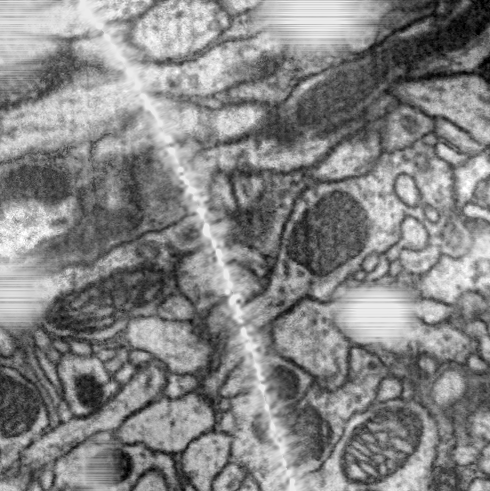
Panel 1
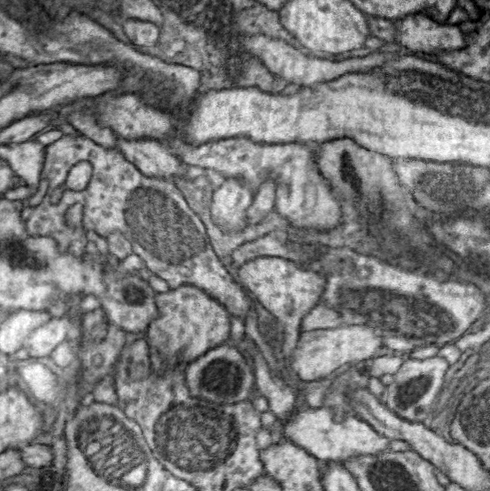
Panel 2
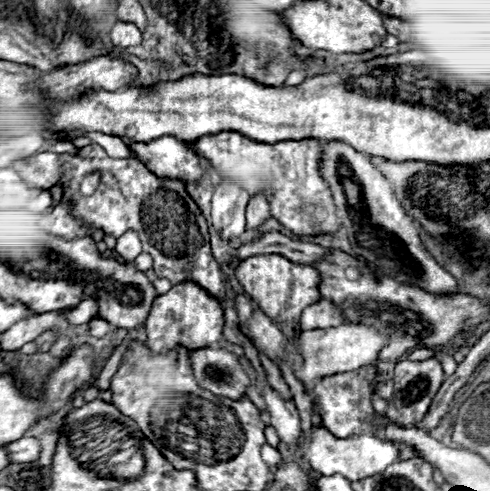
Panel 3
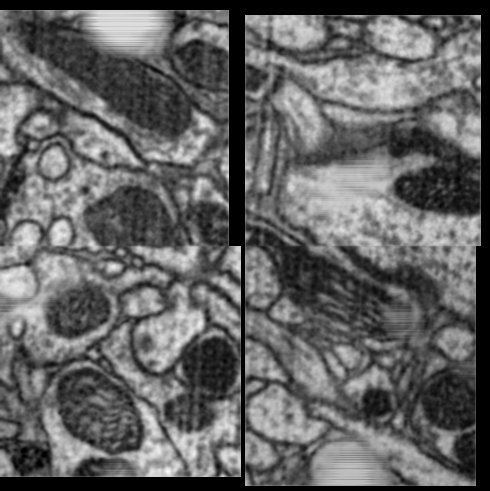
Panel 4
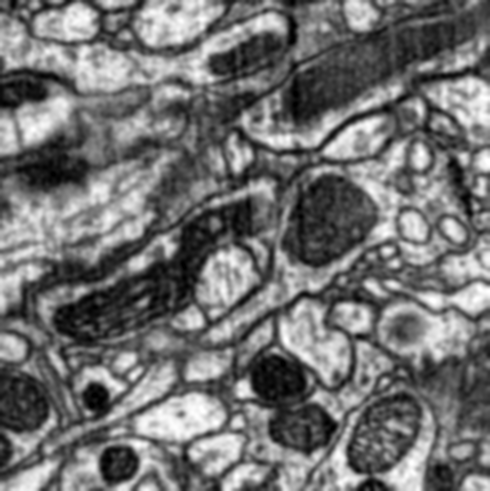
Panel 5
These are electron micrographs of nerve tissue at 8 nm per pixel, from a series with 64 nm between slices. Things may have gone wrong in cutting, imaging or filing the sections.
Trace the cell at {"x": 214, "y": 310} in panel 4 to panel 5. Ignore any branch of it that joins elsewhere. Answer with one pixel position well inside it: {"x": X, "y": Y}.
{"x": 263, "y": 334}

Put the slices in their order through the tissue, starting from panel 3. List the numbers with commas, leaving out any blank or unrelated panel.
3, 2, 1, 5, 4

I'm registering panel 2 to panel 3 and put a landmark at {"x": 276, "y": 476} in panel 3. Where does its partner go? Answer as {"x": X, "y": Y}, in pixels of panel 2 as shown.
{"x": 273, "y": 465}

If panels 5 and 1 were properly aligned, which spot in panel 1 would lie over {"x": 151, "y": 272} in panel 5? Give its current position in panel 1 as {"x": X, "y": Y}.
{"x": 142, "y": 265}

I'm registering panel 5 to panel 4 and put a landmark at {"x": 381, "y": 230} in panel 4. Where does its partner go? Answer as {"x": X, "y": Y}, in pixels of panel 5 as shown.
{"x": 99, "y": 214}

